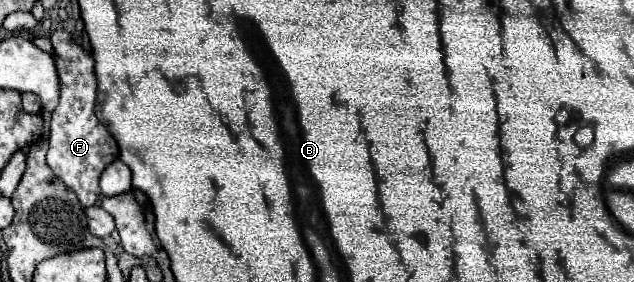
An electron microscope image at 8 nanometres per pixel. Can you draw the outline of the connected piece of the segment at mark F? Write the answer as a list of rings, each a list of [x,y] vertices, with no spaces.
[[[56,31],[50,35],[50,39],[54,45],[54,59],[60,75],[60,103],[52,113],[50,123],[48,165],[76,193],[82,207],[90,207],[100,197],[98,179],[102,171],[118,157],[118,145],[94,113],[98,91],[94,57],[84,51],[66,31]]]

